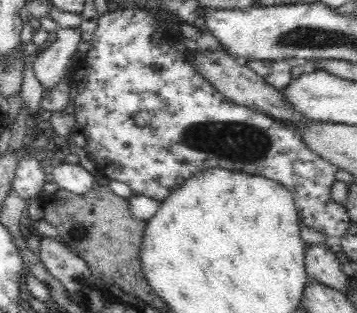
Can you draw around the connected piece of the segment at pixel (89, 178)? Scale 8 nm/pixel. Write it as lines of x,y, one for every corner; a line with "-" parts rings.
61,162
51,167
54,182
60,189
67,190
75,196
82,196
89,192
96,184
95,171
87,164
73,164

